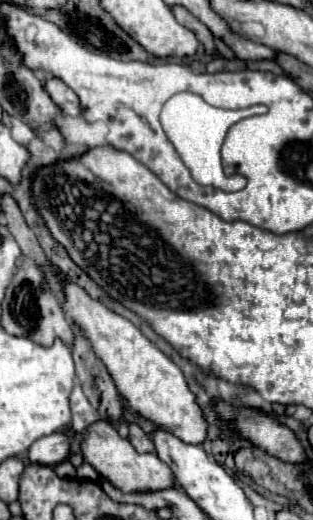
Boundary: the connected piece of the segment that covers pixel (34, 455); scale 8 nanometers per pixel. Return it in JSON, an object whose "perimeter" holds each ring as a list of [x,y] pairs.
{"perimeter":[[[57,431],[53,435],[45,435],[29,447],[27,457],[31,463],[39,465],[57,465],[69,457],[69,437],[63,431]]]}

